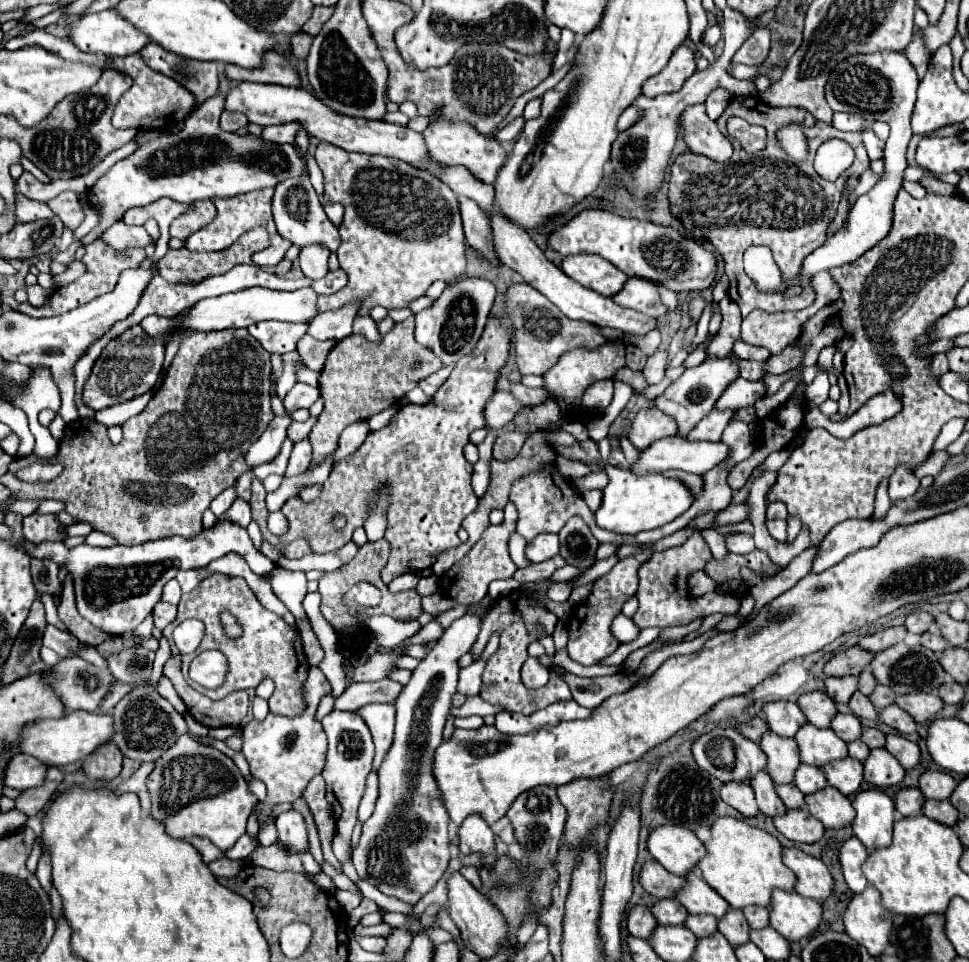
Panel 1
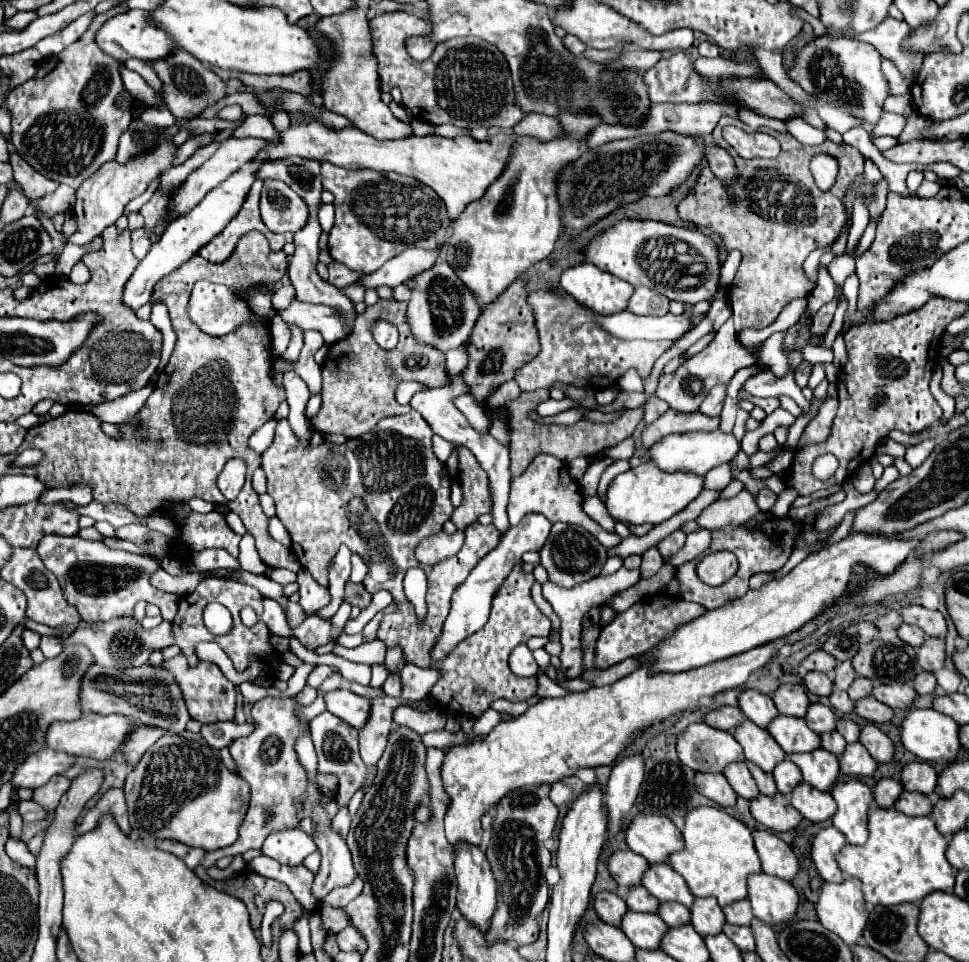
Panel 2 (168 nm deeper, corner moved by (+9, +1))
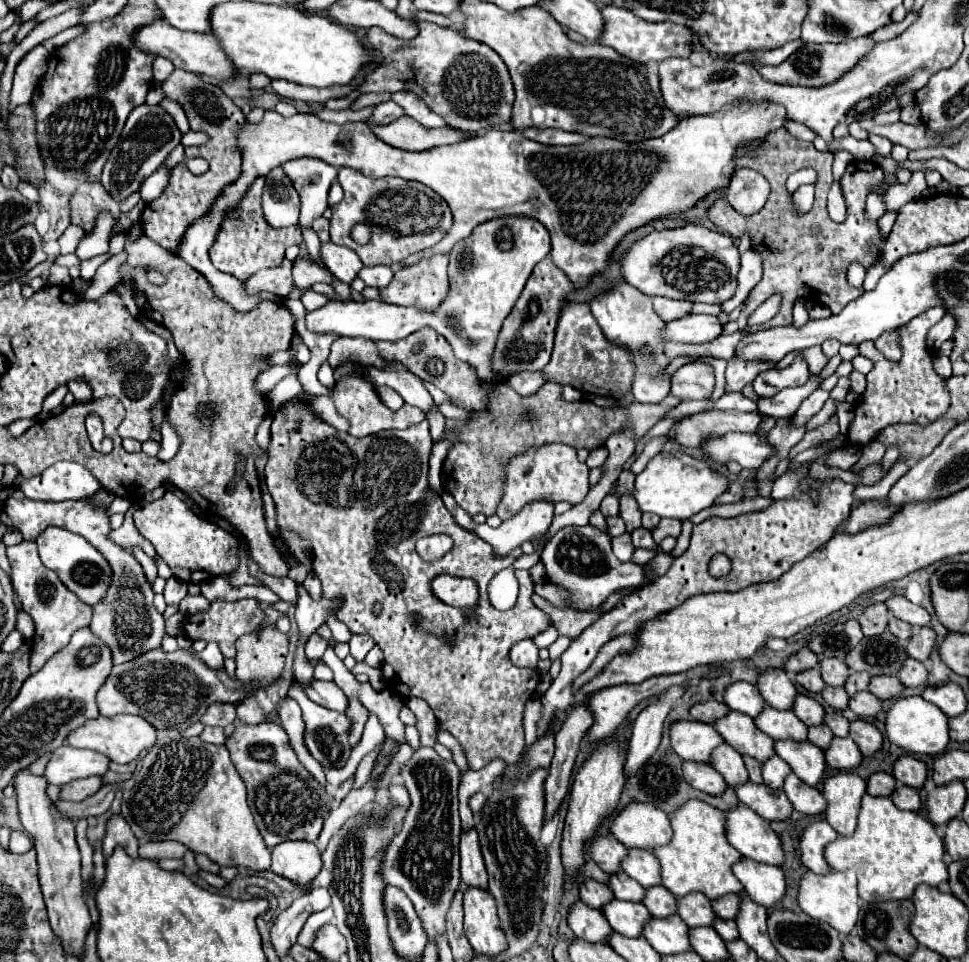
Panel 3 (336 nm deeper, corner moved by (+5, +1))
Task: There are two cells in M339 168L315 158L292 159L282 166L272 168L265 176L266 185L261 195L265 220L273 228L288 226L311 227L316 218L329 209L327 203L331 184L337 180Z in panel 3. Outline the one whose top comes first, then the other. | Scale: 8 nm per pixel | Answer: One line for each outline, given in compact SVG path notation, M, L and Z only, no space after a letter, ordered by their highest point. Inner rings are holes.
M315 158L292 159L282 169L290 176L301 199L299 226L311 227L316 218L329 209L327 203L331 184L337 180L339 168Z
M282 166L272 168L265 176L266 185L261 195L265 220L273 228L299 226L301 199Z

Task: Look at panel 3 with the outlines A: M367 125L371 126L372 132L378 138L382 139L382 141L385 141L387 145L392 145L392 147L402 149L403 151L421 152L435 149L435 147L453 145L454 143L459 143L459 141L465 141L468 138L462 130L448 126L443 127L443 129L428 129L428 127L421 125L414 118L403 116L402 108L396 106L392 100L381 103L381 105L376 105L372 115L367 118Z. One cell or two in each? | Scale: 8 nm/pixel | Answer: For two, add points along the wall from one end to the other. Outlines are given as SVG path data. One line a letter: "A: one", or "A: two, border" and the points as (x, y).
A: two, border (403, 116), (386, 124), (371, 126)

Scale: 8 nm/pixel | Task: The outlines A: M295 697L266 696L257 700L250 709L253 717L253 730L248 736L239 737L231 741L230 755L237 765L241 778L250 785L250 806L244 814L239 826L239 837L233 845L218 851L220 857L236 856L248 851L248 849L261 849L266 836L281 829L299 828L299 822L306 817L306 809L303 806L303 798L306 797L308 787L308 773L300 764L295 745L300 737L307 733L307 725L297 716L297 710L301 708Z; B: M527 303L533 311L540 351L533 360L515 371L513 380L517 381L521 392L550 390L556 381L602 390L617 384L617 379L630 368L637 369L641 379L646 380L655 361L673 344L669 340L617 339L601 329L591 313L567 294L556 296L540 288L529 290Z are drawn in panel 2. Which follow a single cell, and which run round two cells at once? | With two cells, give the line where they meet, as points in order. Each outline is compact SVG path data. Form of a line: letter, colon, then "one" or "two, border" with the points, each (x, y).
A: one
B: one

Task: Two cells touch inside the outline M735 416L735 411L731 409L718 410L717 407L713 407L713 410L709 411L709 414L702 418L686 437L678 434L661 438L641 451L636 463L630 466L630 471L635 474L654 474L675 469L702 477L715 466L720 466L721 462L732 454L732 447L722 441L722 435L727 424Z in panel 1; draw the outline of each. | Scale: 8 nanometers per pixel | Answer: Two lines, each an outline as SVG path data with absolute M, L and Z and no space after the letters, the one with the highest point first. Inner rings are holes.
M713 407L713 410L709 411L709 414L702 418L686 437L693 441L718 442L718 439L722 439L725 427L735 416L735 411L731 409L718 410L717 407Z
M678 434L661 438L641 451L636 463L630 466L630 471L635 472L635 474L654 474L675 469L702 477L715 466L720 466L729 454L732 454L732 447L729 447L728 443L723 442L722 439L718 439L718 442L693 441L693 439Z

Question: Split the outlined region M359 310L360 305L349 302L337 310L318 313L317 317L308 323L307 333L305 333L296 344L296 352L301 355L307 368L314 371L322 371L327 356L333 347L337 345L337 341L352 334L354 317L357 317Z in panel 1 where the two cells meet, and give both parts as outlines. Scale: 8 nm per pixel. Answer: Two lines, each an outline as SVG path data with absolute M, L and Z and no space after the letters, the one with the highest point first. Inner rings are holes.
M349 302L337 310L318 313L317 317L308 323L307 333L316 340L340 341L352 334L354 317L357 317L359 310L360 305Z
M305 333L296 344L296 352L303 358L307 368L314 371L322 371L329 352L337 345L337 341L316 340L308 333Z

